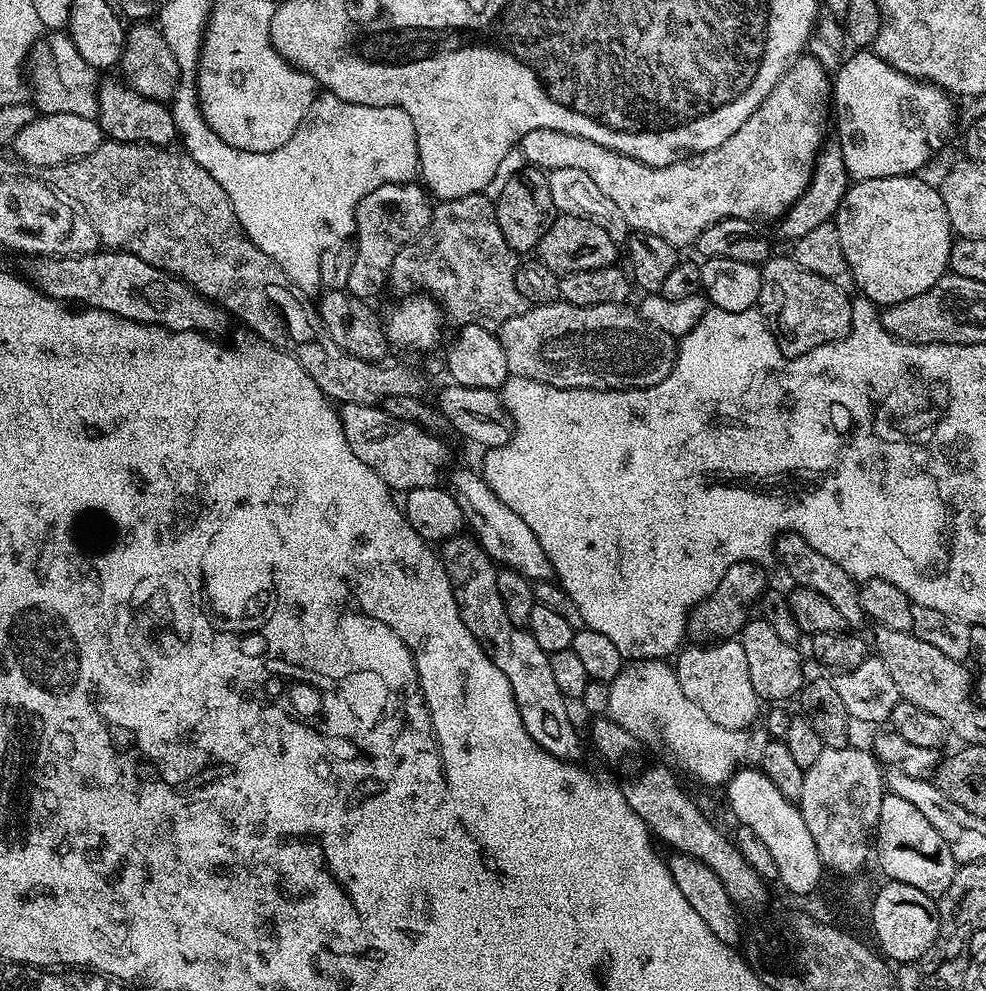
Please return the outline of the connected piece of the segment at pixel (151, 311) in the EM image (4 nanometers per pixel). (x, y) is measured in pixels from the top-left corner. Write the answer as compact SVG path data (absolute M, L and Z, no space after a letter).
M97 250L87 252L84 256L31 256L27 257L24 264L23 279L27 280L33 288L49 296L51 300L72 302L77 300L77 305L97 308L123 320L133 320L139 324L159 324L162 328L169 328L172 332L202 332L205 334L220 334L230 321L229 313L214 300L207 300L198 290L191 288L184 280L171 276L163 268L150 266L150 262L142 262L129 252L115 250Z

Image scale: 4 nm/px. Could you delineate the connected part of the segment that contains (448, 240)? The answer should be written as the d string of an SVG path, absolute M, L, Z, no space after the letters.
M484 194L463 196L457 200L437 203L432 209L432 221L428 227L408 244L402 245L388 271L388 284L401 297L413 294L427 294L440 305L445 317L456 326L477 324L483 328L498 330L510 318L523 312L526 301L518 294L516 265L518 253L502 236L498 226L496 206Z

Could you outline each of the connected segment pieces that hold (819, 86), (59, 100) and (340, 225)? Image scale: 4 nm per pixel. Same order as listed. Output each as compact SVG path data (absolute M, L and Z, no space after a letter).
M801 54L792 61L774 90L770 90L762 106L758 106L758 110L754 110L754 114L750 114L750 118L746 118L746 122L742 122L742 126L738 126L738 130L734 130L722 146L689 155L683 162L673 162L661 168L646 166L626 154L598 146L598 142L545 128L530 130L530 134L521 138L518 149L533 168L548 172L563 168L583 170L598 185L598 190L602 190L602 194L606 194L606 198L612 199L614 206L622 210L622 218L626 218L629 229L658 234L662 242L670 242L673 248L683 250L687 244L688 247L695 245L706 226L712 226L722 218L775 221L791 208L812 181L817 155L826 140L824 131L830 128L831 94L829 69L822 67L811 54Z
M49 31L47 35L36 41L26 61L26 80L30 85L31 103L37 113L46 116L78 114L78 118L91 120L99 117L97 73L82 58L82 54L78 54L74 42L63 31Z
M181 83L170 104L183 151L198 162L226 190L244 233L267 256L273 256L280 269L297 286L316 294L321 291L318 262L332 244L353 239L356 231L356 207L370 190L387 184L407 184L418 176L420 159L414 122L401 108L371 108L339 100L331 94L317 95L305 120L284 146L272 153L248 153L222 142L200 111L197 91L191 83Z

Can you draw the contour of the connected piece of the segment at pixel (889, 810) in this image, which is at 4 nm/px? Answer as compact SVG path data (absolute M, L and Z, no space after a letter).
M885 794L882 798L882 810L878 814L876 831L874 833L874 856L880 859L880 868L885 872L888 880L906 882L906 886L914 886L914 890L922 890L922 894L939 898L943 896L946 886L954 878L958 867L956 859L950 854L946 842L942 842L942 837L934 826L917 810L911 802L906 802L902 798Z

